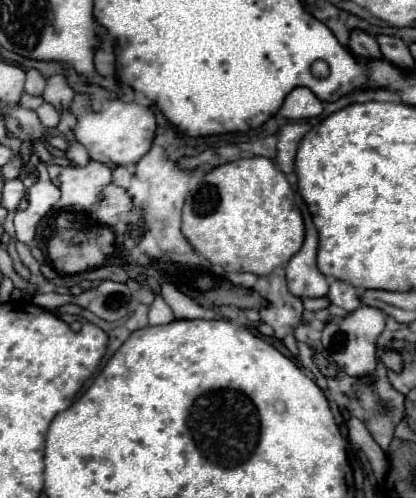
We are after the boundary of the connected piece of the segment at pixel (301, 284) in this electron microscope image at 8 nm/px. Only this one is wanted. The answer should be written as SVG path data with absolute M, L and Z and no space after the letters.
M299 205L305 219L305 243L291 257L291 261L285 267L287 273L287 285L289 291L297 297L325 297L329 291L327 279L323 273L319 273L315 257L317 257L317 229L311 221L311 215L307 211L307 205Z

